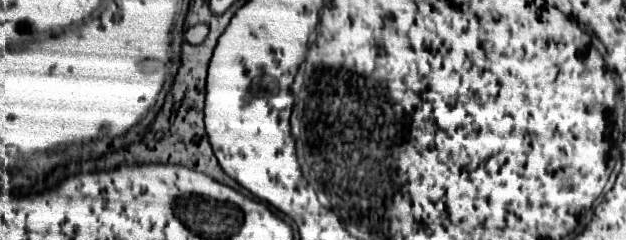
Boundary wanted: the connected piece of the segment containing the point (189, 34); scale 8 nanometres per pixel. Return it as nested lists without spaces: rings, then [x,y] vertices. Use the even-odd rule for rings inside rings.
[[[197,24],[197,26],[189,28],[183,36],[185,36],[185,42],[189,42],[189,44],[201,44],[207,38],[207,34],[209,34],[209,26]]]

